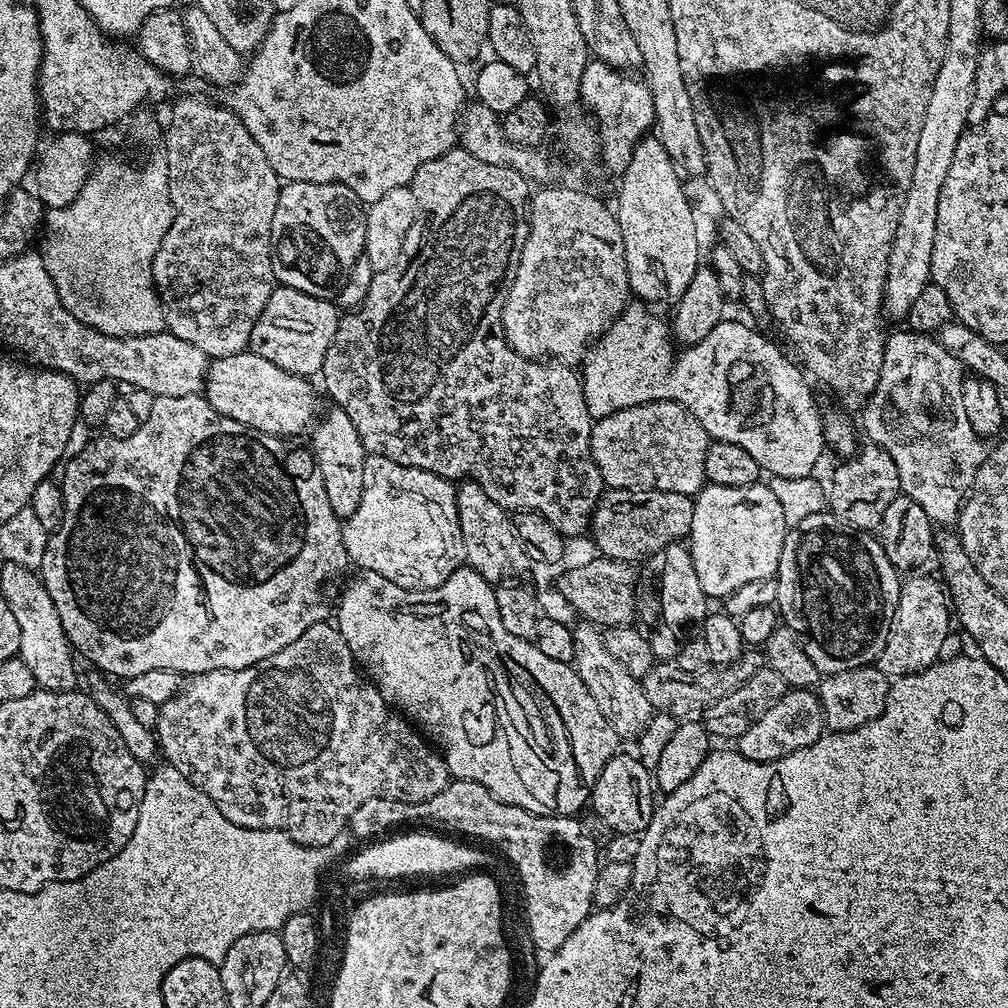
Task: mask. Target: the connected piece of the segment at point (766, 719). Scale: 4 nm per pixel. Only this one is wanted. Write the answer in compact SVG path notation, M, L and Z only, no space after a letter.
M793 688L786 693L758 722L754 722L738 738L738 751L754 762L770 762L790 754L794 750L802 750L818 738L825 735L824 711L820 705L820 697L815 691L806 688Z

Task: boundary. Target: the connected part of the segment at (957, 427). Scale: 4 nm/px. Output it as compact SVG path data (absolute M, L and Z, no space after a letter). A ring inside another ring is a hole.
M911 330L896 332L884 342L882 370L878 374L878 386L862 409L867 439L876 444L898 466L900 491L909 496L932 519L933 525L948 526L960 515L960 505L972 489L974 474L982 466L986 455L985 441L970 426L966 410L962 410L962 394L966 369L954 354L950 354L929 335Z

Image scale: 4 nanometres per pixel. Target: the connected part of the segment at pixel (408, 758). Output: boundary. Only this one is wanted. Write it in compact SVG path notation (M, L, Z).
M328 622L310 626L310 630L306 630L306 634L298 638L298 642L290 642L290 646L278 650L278 654L254 666L233 672L214 670L191 677L180 692L174 694L170 702L159 705L159 709L160 717L154 731L159 751L168 759L165 761L171 767L177 768L193 786L208 795L218 806L218 810L222 810L222 814L230 818L230 822L243 828L285 832L290 838L294 838L294 842L304 844L308 848L323 848L333 843L337 839L336 835L343 828L345 831L349 827L354 810L358 810L358 806L362 806L362 802L370 798L422 802L434 798L434 794L438 794L450 782L443 755L399 711L393 710L387 704L371 679L362 675L355 658L352 657L350 646L346 646L342 638L339 627Z

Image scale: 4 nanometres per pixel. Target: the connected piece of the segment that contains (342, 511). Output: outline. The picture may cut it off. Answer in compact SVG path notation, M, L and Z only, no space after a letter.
M332 406L329 409L325 416L323 413L319 417L318 423L311 429L310 451L316 457L316 465L322 470L326 494L330 498L334 514L347 518L354 514L354 510L358 510L358 502L362 502L362 474L366 453L358 438L358 430L354 430L354 422L346 418L341 408Z

